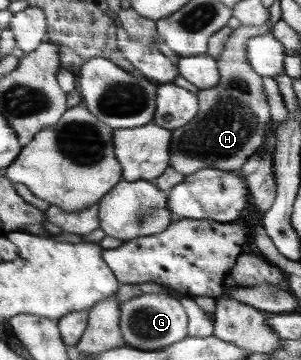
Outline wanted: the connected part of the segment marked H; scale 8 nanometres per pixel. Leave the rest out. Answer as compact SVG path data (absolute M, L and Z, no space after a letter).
M269 20L259 26L241 25L233 29L218 58L221 60L221 84L200 90L200 113L192 123L172 132L170 166L173 170L184 175L203 168L238 172L259 151L269 127L271 109L264 93L264 79L249 64L247 46L249 39L269 32Z

